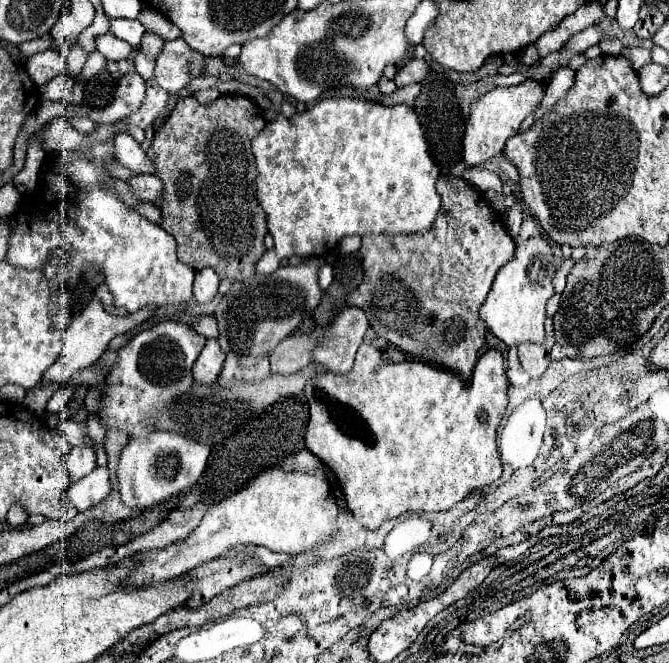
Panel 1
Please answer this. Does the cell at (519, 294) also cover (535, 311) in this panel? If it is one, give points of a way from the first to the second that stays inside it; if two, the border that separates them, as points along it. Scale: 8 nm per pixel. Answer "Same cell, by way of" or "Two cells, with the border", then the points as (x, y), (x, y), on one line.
Same cell, by way of (525, 306)

